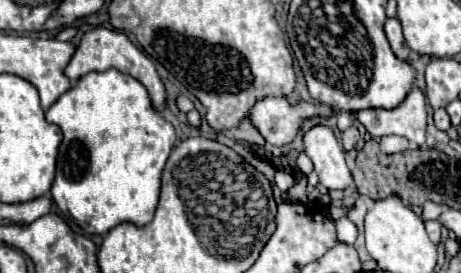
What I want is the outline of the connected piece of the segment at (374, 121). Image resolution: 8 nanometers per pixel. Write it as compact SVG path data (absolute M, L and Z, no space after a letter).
M414 88L394 110L360 110L356 118L374 140L386 134L400 134L418 148L426 142L426 98L420 88Z

